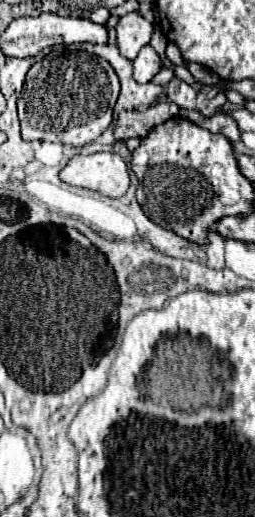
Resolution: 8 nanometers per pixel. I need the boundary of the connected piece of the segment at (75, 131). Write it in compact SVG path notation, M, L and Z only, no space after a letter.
M51 52L37 60L25 78L17 101L21 136L23 140L47 140L69 146L91 144L109 128L117 96L119 80L107 60L87 52Z

